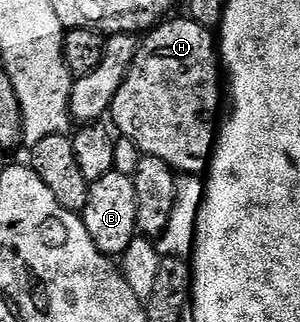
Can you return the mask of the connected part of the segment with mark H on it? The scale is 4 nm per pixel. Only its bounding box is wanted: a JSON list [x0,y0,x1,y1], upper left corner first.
[110,16,222,176]

